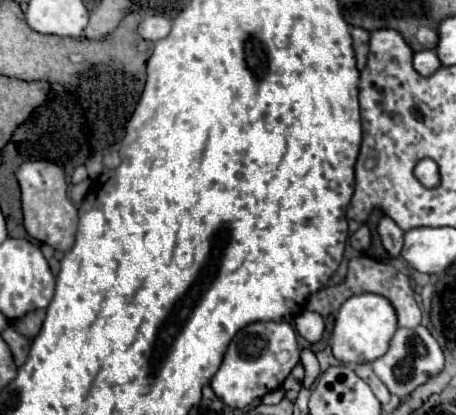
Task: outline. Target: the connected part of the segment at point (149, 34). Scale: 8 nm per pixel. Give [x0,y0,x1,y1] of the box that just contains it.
[138,16,172,42]

